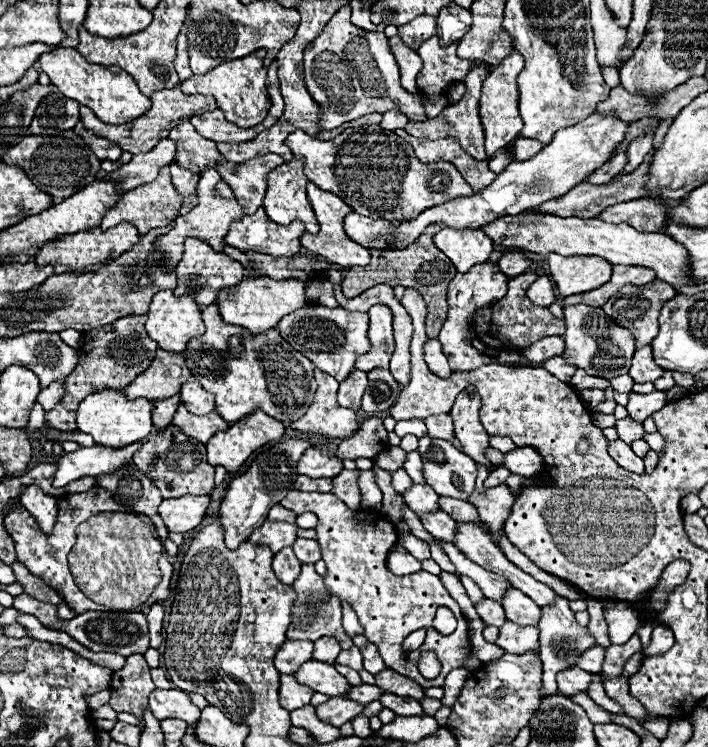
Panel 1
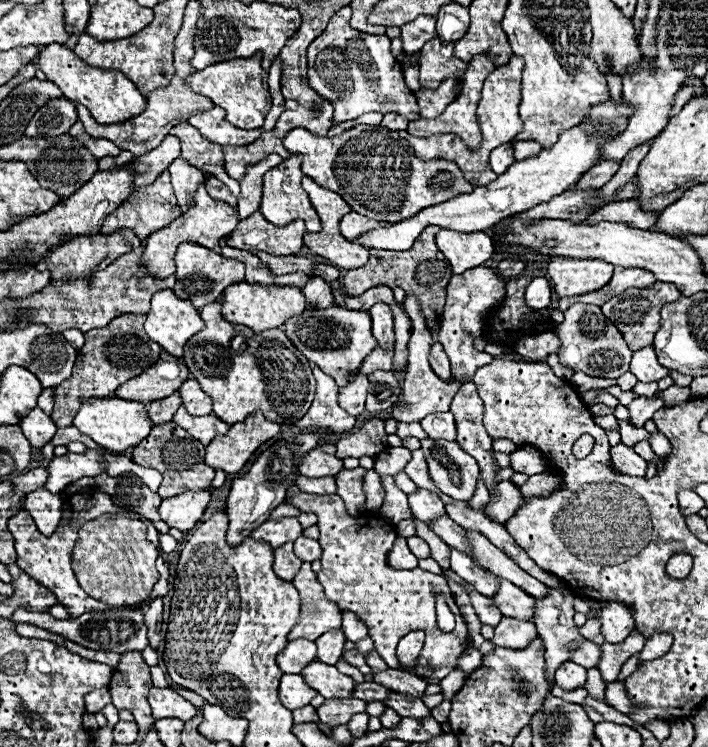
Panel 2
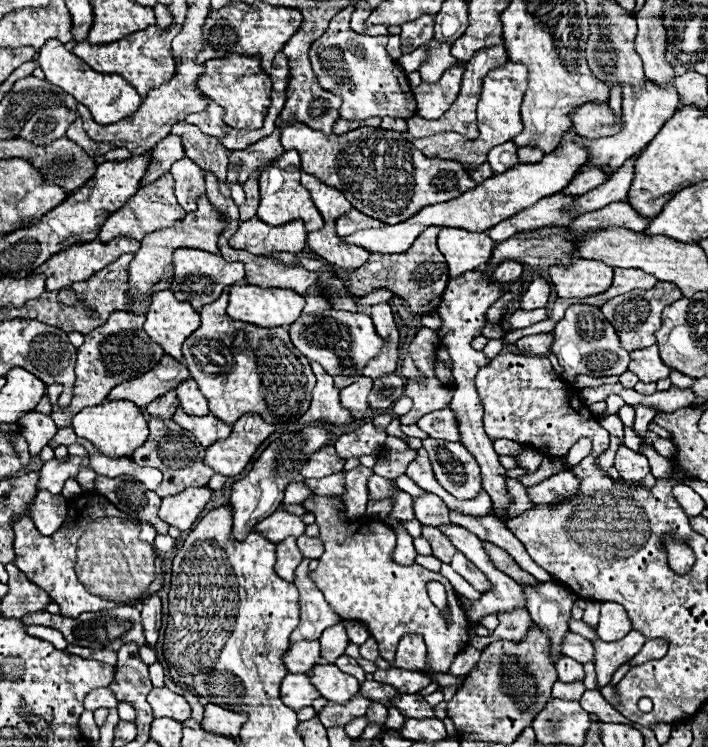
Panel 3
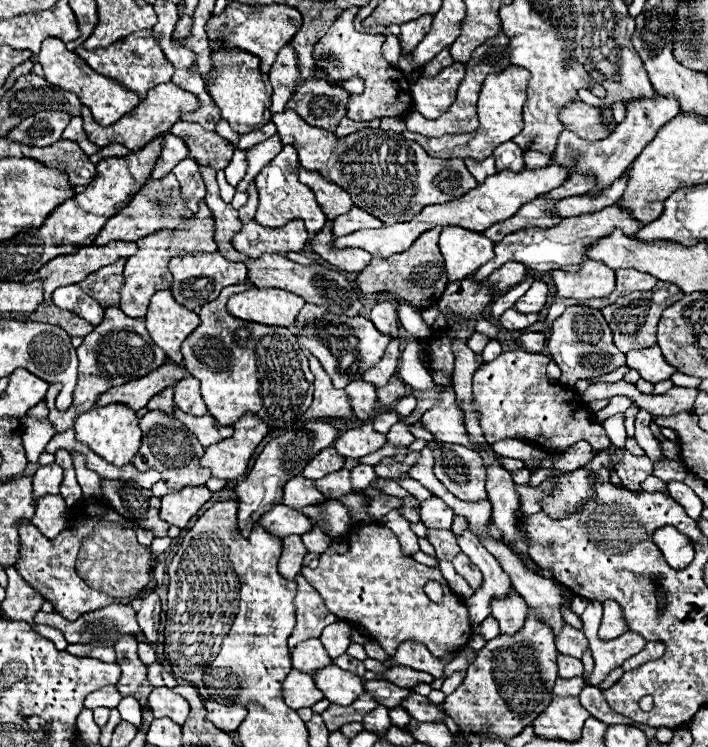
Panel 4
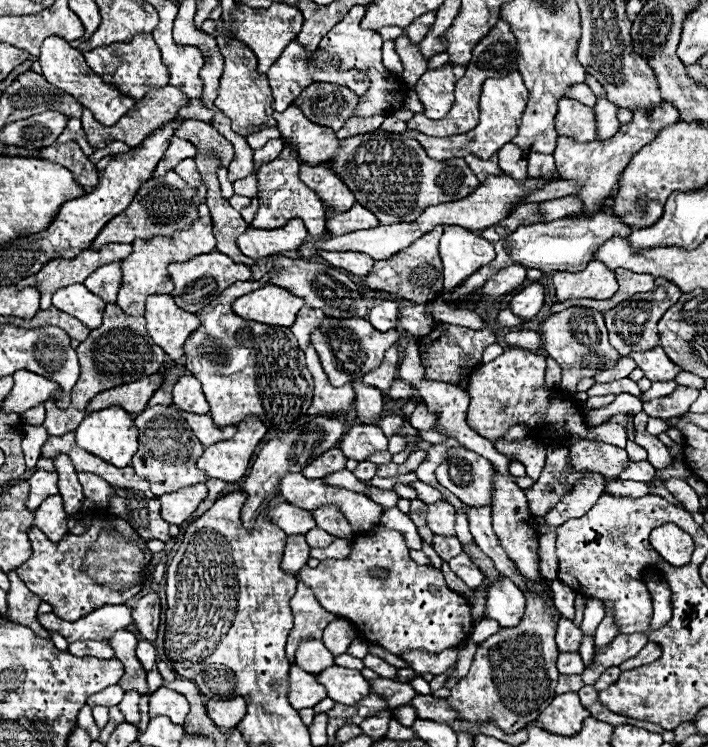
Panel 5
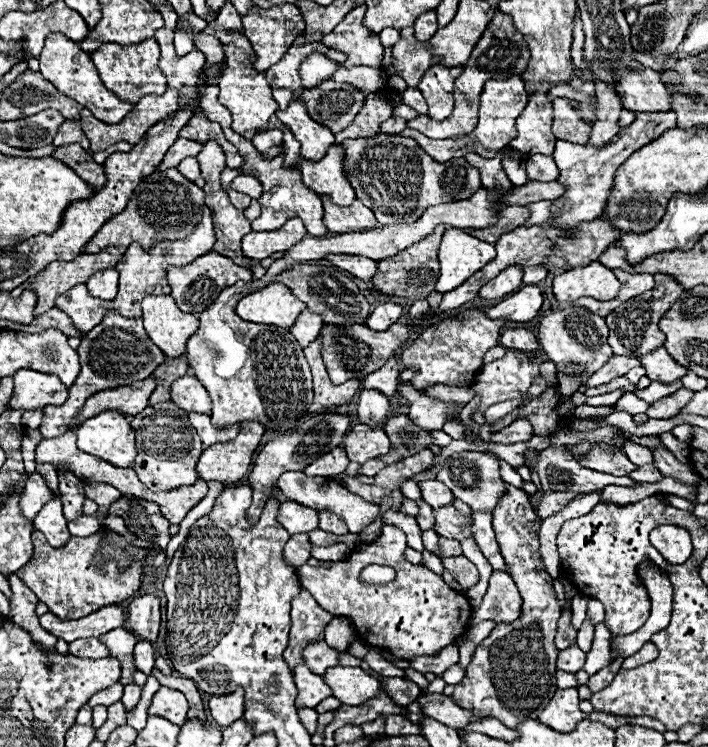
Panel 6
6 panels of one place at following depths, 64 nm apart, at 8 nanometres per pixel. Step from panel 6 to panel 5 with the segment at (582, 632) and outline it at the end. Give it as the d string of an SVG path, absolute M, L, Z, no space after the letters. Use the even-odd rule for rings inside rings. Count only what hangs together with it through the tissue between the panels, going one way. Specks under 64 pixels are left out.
M584 634L582 642L580 642L580 650L578 650L578 652L582 654L582 658L584 658L584 662L586 662L586 664L594 658L594 642L592 642L592 636Z

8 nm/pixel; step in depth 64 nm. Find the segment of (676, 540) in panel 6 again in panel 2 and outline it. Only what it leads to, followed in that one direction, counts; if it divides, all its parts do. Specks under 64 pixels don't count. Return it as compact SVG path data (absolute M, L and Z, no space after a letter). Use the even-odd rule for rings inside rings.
M676 552L666 564L666 570L668 574L672 574L672 578L686 578L690 574L690 568L692 568L692 556L684 552Z

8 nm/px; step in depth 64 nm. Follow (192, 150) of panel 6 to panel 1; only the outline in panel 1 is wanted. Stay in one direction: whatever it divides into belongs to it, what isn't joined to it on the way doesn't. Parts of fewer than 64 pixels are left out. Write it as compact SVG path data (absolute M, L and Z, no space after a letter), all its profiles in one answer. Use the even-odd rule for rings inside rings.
M164 138L160 144L156 144L154 150L150 150L148 154L136 154L128 164L110 172L108 178L116 178L120 190L128 192L142 184L154 182L158 170L172 164L174 156L176 156L176 142Z

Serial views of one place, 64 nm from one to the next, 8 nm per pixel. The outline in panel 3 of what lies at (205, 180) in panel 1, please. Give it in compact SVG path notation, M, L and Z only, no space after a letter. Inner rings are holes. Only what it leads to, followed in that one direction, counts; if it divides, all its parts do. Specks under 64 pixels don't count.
M200 196L196 202L198 202L198 210L188 212L186 218L176 222L176 226L152 232L140 240L142 246L128 268L128 286L130 286L128 296L132 300L128 308L130 314L144 316L150 306L150 288L160 280L172 278L172 252L176 248L198 248L206 252L218 252L216 238L220 236L220 230L224 230L224 218L220 218L220 212L208 202L206 196Z

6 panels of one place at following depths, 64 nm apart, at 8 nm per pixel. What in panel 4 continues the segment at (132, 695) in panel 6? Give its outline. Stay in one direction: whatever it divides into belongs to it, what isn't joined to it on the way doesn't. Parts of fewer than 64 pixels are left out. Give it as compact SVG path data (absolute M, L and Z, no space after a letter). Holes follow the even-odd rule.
M122 698L122 702L118 704L118 710L122 714L122 720L130 722L134 726L142 724L142 710L134 698Z

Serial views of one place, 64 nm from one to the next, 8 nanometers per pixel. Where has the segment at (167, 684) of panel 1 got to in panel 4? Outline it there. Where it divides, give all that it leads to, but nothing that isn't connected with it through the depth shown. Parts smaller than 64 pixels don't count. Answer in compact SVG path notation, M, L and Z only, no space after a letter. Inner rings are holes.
M155 662L152 665L148 666L147 678L153 687L164 686L162 670L163 666L158 662Z

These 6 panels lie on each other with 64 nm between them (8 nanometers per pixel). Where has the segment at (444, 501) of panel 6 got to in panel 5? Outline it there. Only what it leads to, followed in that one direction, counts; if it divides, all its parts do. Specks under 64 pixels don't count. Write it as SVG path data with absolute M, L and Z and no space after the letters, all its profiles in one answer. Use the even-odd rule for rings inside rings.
M416 480L416 482L410 482L410 486L418 492L418 498L420 498L422 502L426 502L426 504L436 504L436 502L444 502L444 500L446 500L434 486L430 486L430 484L426 484L426 482Z

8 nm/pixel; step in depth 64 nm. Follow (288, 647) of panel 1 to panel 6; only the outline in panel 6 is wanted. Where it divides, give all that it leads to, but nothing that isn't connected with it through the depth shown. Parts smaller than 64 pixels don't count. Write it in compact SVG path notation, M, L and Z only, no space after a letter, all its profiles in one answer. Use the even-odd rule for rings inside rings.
M312 642L304 648L304 662L314 674L324 674L324 670L338 666L340 652L330 648L326 642Z

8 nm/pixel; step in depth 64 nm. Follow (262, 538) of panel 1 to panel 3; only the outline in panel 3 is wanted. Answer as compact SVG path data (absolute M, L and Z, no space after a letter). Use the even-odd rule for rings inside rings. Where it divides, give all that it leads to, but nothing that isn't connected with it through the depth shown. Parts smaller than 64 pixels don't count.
M278 508L274 514L266 516L256 526L256 532L262 532L274 544L282 542L288 536L302 536L304 530L306 530L306 524L302 522L302 518L296 516L296 514L290 514L290 512L282 510L282 508Z

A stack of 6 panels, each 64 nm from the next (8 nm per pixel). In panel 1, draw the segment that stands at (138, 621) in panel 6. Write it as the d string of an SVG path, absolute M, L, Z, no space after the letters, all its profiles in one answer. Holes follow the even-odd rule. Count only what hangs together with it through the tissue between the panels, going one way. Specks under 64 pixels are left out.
M160 602L152 604L146 618L148 618L148 626L150 626L150 646L160 648L160 644L162 644L162 618L164 618L162 604Z

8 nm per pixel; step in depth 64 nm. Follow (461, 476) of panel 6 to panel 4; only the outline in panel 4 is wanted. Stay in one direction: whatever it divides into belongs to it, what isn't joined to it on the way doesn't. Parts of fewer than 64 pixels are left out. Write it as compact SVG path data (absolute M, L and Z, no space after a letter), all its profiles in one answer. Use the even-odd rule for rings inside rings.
M442 444L436 450L434 474L460 500L486 500L486 468L478 452L458 444ZM460 468L460 474L456 470Z

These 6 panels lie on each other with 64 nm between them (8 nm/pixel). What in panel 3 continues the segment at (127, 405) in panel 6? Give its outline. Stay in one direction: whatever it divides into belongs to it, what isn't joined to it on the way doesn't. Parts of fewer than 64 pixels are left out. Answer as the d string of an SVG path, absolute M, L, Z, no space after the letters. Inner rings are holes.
M166 354L158 362L158 366L154 366L148 374L112 388L106 400L128 400L134 402L138 408L144 408L148 402L152 402L152 398L158 398L160 394L174 390L174 386L178 386L186 378L190 378L188 368L176 362L174 358L168 358Z

